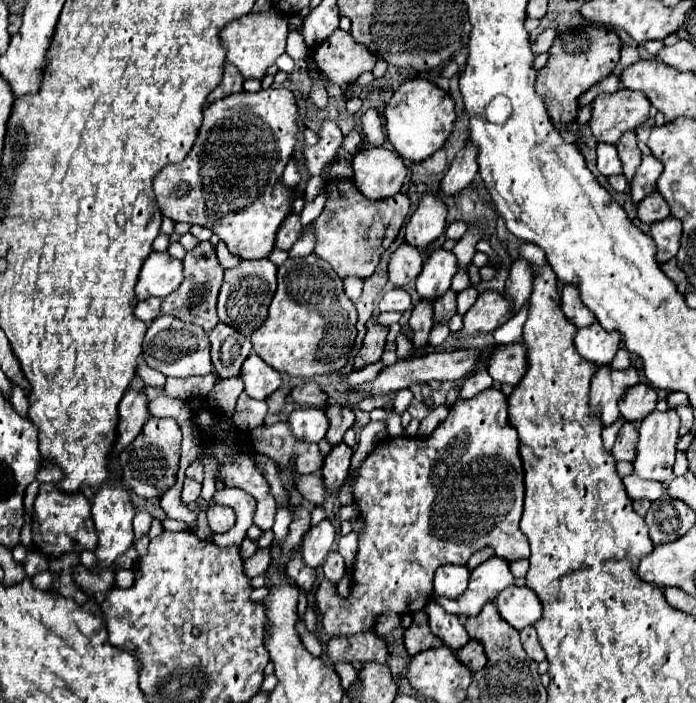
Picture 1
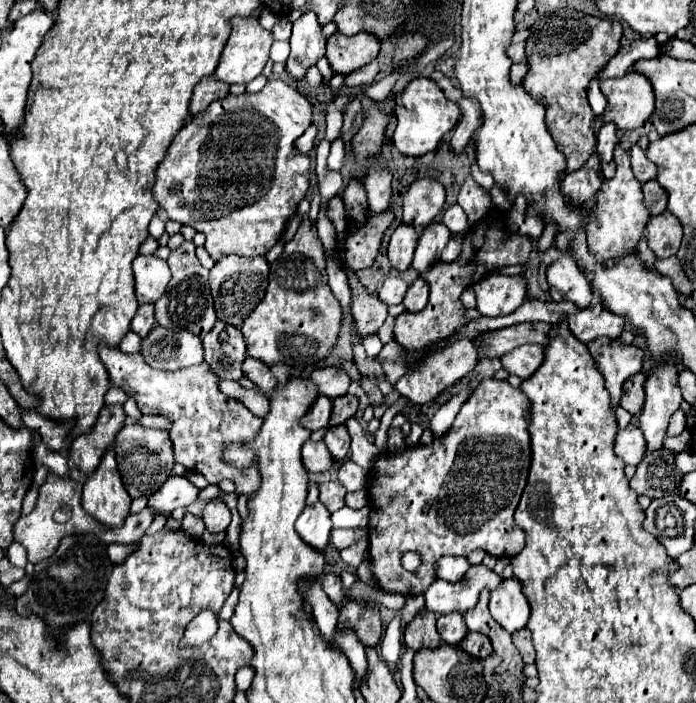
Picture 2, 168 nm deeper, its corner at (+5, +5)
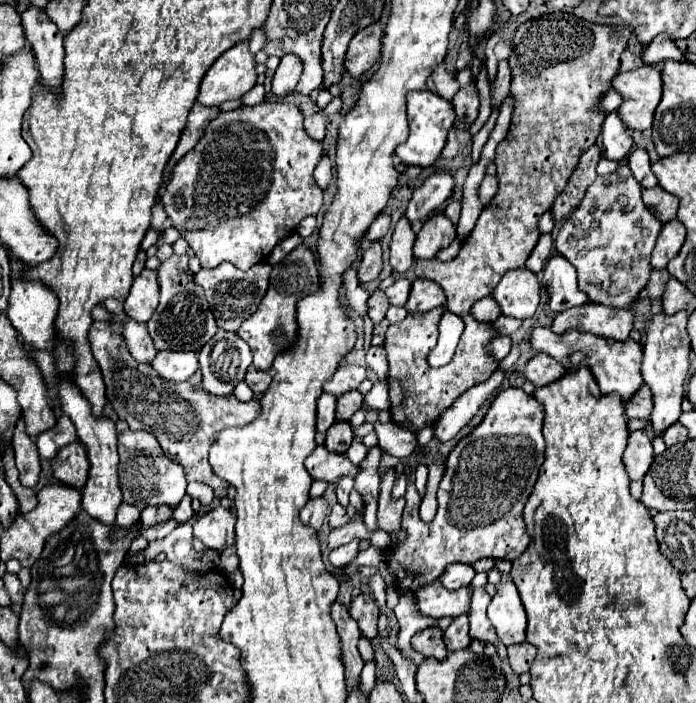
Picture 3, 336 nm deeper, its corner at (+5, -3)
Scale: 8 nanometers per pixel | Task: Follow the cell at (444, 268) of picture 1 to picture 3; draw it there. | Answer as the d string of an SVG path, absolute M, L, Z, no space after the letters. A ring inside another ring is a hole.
M434 213L430 219L424 221L416 243L414 243L414 257L416 259L432 259L444 247L448 247L456 239L456 225L446 219L446 213Z

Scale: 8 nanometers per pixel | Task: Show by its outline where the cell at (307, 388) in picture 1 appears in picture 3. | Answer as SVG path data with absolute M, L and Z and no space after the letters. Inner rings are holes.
M340 365L336 369L336 373L324 383L324 391L340 397L344 395L346 391L352 391L360 385L360 381L366 377L366 369L360 367L360 365Z

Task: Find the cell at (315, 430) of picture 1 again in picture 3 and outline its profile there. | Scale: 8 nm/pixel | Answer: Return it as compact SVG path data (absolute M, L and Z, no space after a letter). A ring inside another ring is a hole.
M322 393L316 405L316 429L320 433L326 433L328 427L334 423L336 413L336 397L330 393Z

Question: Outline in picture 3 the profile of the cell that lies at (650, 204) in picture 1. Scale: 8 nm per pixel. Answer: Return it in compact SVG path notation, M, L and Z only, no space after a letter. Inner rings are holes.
M652 187L652 189L642 189L642 201L656 213L656 217L662 223L668 223L676 219L678 213L678 199L664 191L662 187Z

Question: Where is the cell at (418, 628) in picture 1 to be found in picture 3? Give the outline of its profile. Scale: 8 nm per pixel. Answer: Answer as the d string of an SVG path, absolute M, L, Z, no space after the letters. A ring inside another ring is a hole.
M432 627L432 629L424 629L420 633L416 633L412 637L412 647L422 653L424 657L436 657L438 661L442 661L448 651L444 647L444 639L442 639L442 629L438 627Z

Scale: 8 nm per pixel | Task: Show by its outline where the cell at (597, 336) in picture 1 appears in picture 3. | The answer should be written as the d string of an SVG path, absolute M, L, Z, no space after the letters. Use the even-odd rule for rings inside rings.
M586 303L584 307L572 307L572 309L566 309L564 313L560 313L554 319L552 329L556 333L568 331L568 329L578 329L578 331L600 335L600 337L624 341L624 339L628 339L628 335L632 331L632 311Z

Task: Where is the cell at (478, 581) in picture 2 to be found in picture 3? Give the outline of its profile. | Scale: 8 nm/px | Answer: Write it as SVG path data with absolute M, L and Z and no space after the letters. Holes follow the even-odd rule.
M440 581L430 583L430 587L422 587L422 591L414 591L416 605L424 615L430 617L458 617L468 613L470 609L470 587L462 587L458 591L448 591Z

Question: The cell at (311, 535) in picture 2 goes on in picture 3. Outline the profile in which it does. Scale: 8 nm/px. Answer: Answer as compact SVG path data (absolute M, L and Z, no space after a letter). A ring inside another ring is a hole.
M318 497L318 499L308 499L306 505L302 507L300 511L300 521L304 525L310 525L314 527L316 531L324 525L324 519L328 515L328 501L324 497Z

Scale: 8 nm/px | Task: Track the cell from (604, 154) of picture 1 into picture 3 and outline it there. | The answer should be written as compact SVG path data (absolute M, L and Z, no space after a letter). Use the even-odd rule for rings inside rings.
M618 111L608 113L606 121L602 123L602 131L596 143L602 149L602 157L606 159L620 161L628 155L632 147L632 135L628 127L622 123L622 119L618 119Z

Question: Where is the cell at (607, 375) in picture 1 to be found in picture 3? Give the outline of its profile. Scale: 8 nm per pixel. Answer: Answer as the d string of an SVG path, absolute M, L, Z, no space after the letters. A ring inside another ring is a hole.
M534 327L530 343L532 343L534 349L552 355L566 369L572 369L572 361L570 361L572 353L576 353L576 351L584 353L586 357L584 357L582 363L592 371L600 391L606 393L606 395L608 393L620 393L622 401L630 399L630 395L634 395L634 391L638 391L644 383L642 375L640 375L642 345L636 343L634 339L630 339L630 337L626 341L616 341L616 339L602 339L598 335L590 335L590 333L582 333L582 331L568 331L564 335L556 335L548 327Z

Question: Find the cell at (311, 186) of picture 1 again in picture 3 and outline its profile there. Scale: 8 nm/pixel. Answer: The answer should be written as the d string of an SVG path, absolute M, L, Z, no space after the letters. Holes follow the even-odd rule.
M300 245L294 253L284 257L278 265L274 265L270 273L270 285L268 291L258 305L256 313L242 323L238 329L238 335L250 345L254 355L254 367L268 371L272 367L272 361L278 353L286 351L296 341L296 301L302 299L308 293L314 293L318 289L318 267L312 251L304 245Z

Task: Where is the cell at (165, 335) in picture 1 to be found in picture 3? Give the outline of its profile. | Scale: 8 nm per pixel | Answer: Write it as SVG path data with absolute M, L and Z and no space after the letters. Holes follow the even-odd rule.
M160 351L152 361L152 367L162 379L182 383L198 371L198 357L194 351Z

